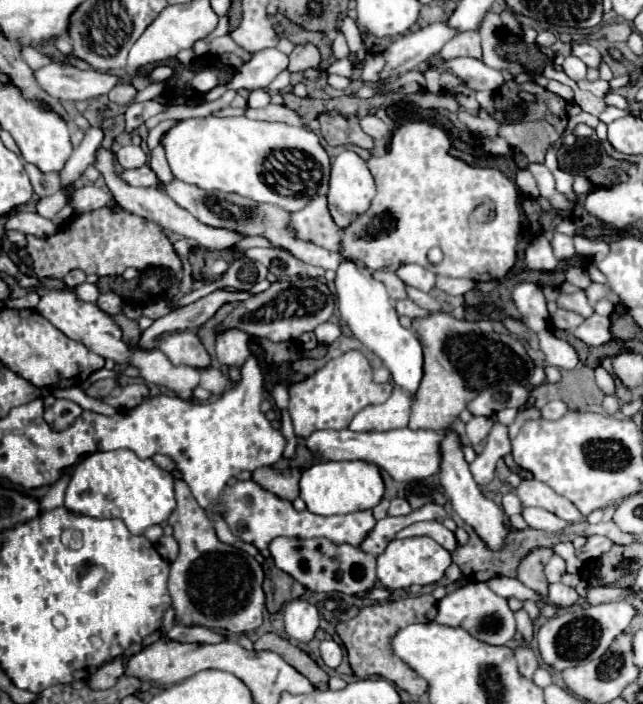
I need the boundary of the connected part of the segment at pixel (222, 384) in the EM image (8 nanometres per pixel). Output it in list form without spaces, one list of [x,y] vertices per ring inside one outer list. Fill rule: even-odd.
[[[200,371],[200,387],[210,393],[222,393],[226,391],[226,377],[222,371]]]

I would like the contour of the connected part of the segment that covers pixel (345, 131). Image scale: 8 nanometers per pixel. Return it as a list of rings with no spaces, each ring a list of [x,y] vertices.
[[[324,113],[318,117],[318,121],[320,121],[322,137],[330,145],[350,145],[352,143],[368,151],[374,147],[372,137],[362,131],[362,127],[358,125],[358,119],[346,119],[338,113]]]

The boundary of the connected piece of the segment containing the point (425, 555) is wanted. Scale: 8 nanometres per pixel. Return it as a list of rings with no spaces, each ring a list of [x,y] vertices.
[[[430,537],[394,539],[386,551],[378,557],[378,579],[386,589],[408,589],[410,585],[432,585],[444,577],[444,571],[452,563],[450,551],[434,543]]]

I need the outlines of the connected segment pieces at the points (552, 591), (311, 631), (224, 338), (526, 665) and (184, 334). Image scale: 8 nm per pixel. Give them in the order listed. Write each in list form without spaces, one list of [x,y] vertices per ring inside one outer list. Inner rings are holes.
[[[552,583],[548,587],[548,601],[552,601],[558,607],[570,607],[574,603],[578,603],[578,593],[572,587],[566,587],[562,583]]]
[[[304,599],[290,601],[284,607],[284,631],[290,639],[310,643],[316,635],[318,621],[320,621],[318,609]]]
[[[230,329],[216,337],[216,359],[226,367],[238,367],[242,369],[244,361],[250,357],[248,351],[248,339],[244,331]]]
[[[522,645],[522,647],[518,647],[518,649],[514,651],[514,655],[516,655],[516,663],[518,663],[520,675],[522,675],[522,677],[532,677],[532,673],[534,673],[536,667],[538,667],[536,655],[532,653],[532,649],[526,647],[526,645]]]
[[[176,331],[160,335],[154,343],[174,365],[190,365],[196,369],[210,365],[210,355],[206,353],[200,339],[190,331]]]

